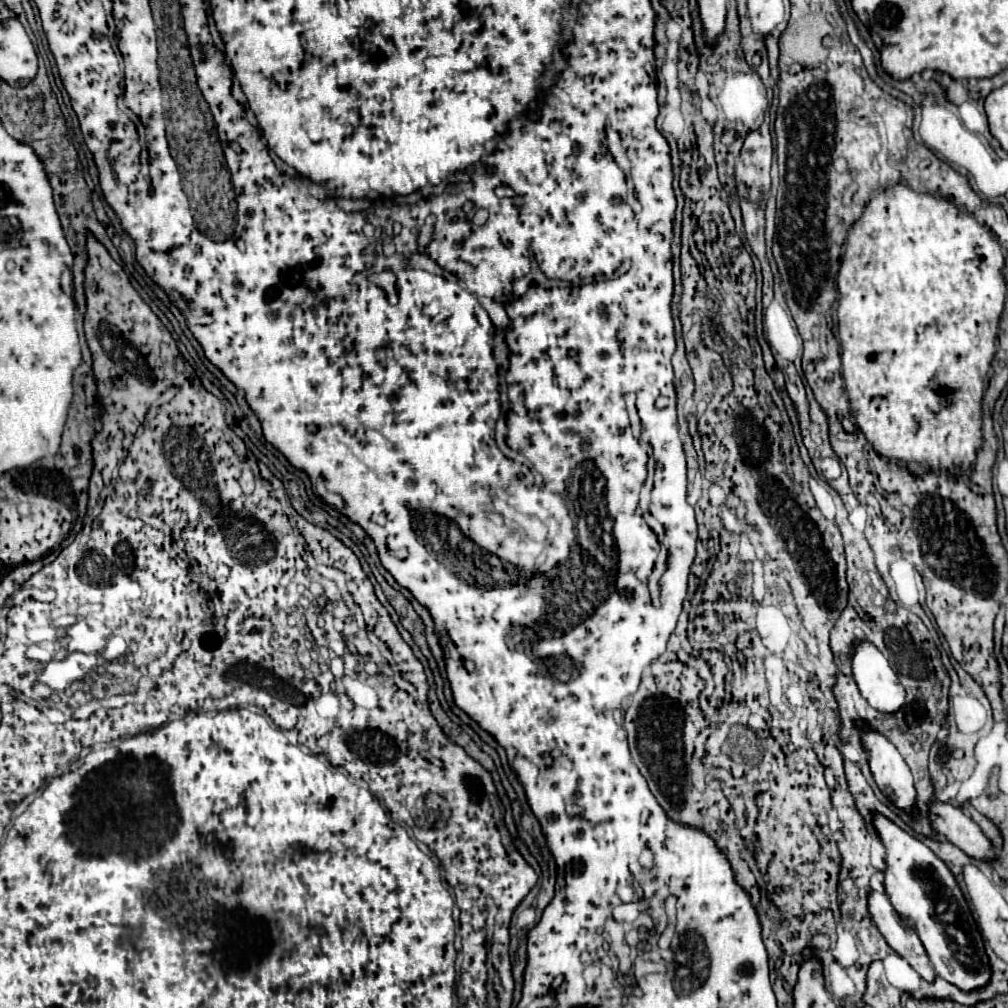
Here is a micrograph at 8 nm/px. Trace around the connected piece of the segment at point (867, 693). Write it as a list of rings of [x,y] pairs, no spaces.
[[[866,638],[852,642],[852,676],[862,696],[880,712],[896,712],[904,706],[904,688],[882,652]]]

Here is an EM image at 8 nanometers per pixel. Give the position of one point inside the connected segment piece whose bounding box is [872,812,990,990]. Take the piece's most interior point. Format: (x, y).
(922, 890)

